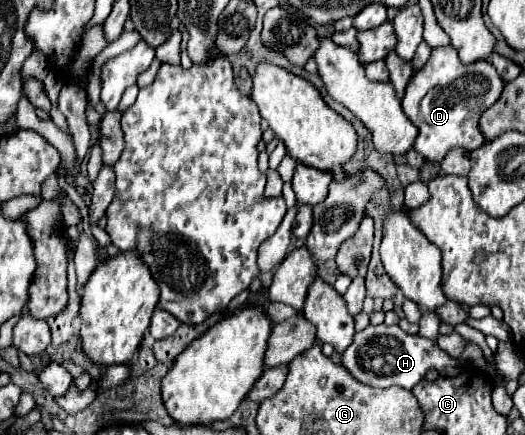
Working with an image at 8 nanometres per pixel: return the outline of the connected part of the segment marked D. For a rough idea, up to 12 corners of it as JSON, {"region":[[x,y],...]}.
{"region":[[433,49],[405,89],[413,145],[441,163],[485,143],[481,111],[503,79],[489,61],[463,65]]}

